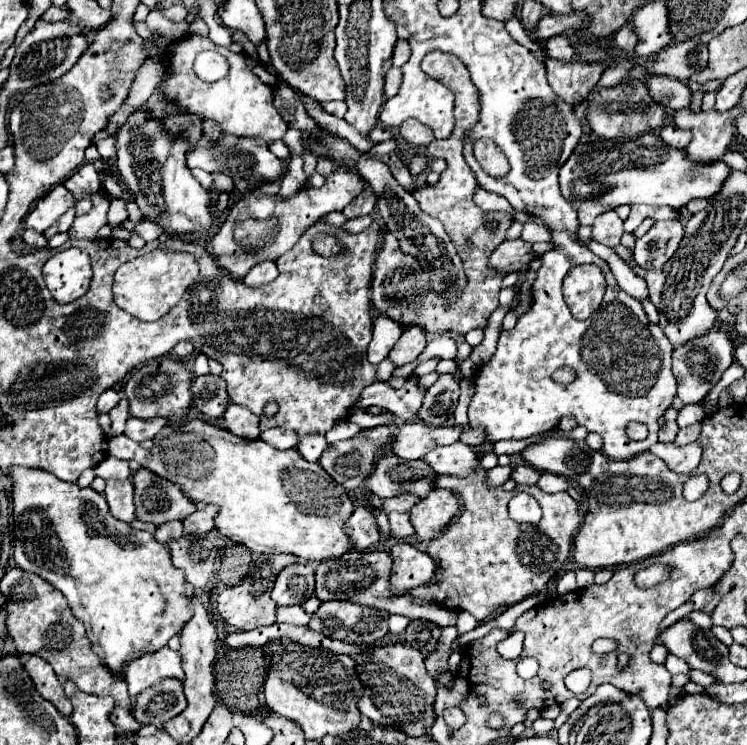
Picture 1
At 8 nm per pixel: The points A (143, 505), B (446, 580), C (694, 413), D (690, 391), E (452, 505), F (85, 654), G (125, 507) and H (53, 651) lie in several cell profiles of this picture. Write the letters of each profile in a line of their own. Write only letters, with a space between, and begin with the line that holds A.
A
B
C
D
E
F H
G

